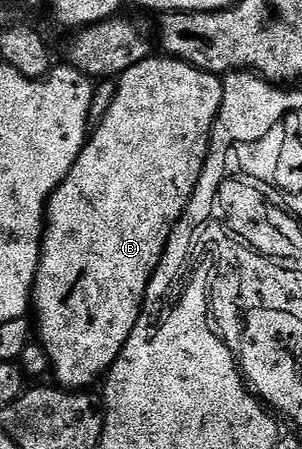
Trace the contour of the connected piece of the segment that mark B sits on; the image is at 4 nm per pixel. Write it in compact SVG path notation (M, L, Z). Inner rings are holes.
M150 56L135 68L127 68L120 78L116 79L117 91L107 116L103 116L103 124L98 130L88 135L85 147L79 152L71 172L55 188L55 192L49 198L49 205L45 208L45 235L41 238L41 259L33 285L32 309L37 310L35 319L35 334L39 339L39 345L45 349L49 357L49 368L52 377L58 387L84 391L92 382L100 383L115 364L119 352L123 352L123 344L135 332L135 324L141 315L141 309L145 303L145 293L151 284L151 276L155 268L159 268L159 260L163 260L163 252L167 248L167 240L175 228L175 224L183 216L191 196L195 192L195 184L199 184L199 176L203 172L203 164L209 155L209 137L213 135L213 125L219 112L219 104L222 100L222 79L216 74L205 74L197 70L191 64L181 62L177 58L168 56Z

